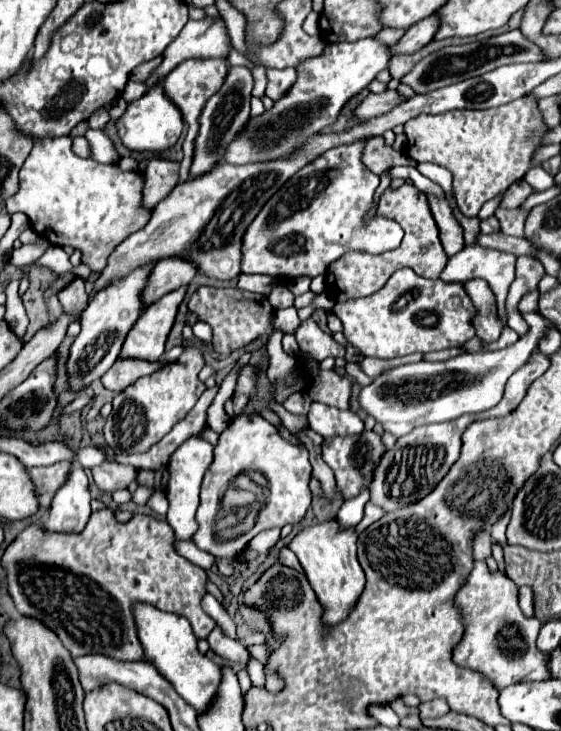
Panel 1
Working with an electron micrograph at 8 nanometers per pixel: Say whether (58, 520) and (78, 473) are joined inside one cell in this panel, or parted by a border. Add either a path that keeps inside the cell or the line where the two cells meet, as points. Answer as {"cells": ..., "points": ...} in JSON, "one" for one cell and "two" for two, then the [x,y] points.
{"cells":"one","points":[[66,497]]}

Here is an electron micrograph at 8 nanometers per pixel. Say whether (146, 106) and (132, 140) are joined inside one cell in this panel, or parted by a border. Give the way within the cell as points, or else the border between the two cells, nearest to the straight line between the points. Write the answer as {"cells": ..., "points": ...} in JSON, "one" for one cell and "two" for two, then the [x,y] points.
{"cells":"one","points":[[147,126]]}

